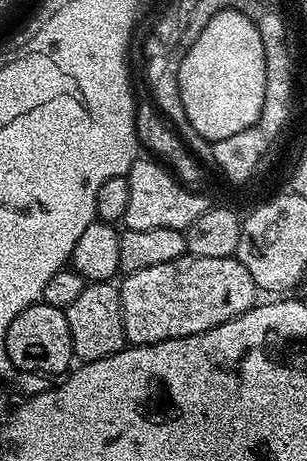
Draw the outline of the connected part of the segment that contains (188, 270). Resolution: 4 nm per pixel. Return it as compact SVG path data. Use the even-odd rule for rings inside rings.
M187 254L172 262L160 262L160 266L148 266L148 270L131 272L125 279L120 284L122 321L127 341L134 346L207 332L232 318L244 315L248 309L254 307L260 296L256 282L252 282L252 274L248 274L247 268L234 256L200 258Z

